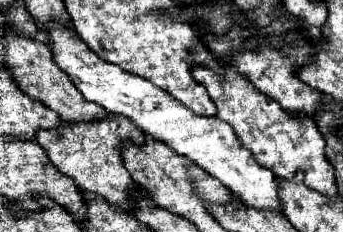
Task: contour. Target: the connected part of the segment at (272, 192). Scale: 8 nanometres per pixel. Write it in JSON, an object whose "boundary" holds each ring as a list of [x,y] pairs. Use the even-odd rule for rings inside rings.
{"boundary":[[[58,22],[50,24],[50,36],[52,36],[50,52],[56,64],[70,76],[70,80],[76,84],[76,88],[82,92],[86,100],[100,104],[112,114],[122,114],[124,118],[134,122],[144,134],[164,142],[172,152],[194,160],[196,166],[206,170],[212,178],[220,180],[246,206],[266,212],[282,212],[276,176],[252,158],[250,150],[246,150],[238,142],[234,130],[226,122],[218,118],[198,116],[184,108],[168,92],[150,84],[146,78],[134,76],[114,64],[104,62],[80,40],[76,32],[70,32]]]}

